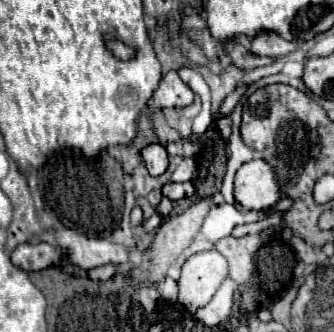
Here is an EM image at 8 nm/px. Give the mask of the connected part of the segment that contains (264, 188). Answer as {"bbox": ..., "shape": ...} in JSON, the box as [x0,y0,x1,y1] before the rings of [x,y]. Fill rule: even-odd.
{"bbox":[233,159,279,209],"shape":[[[251,159],[247,163],[243,163],[237,173],[235,173],[235,187],[233,187],[233,195],[235,201],[243,207],[243,209],[267,209],[273,207],[279,201],[279,193],[277,193],[277,179],[273,177],[273,169],[269,169],[269,163],[265,163],[263,159]]]}

